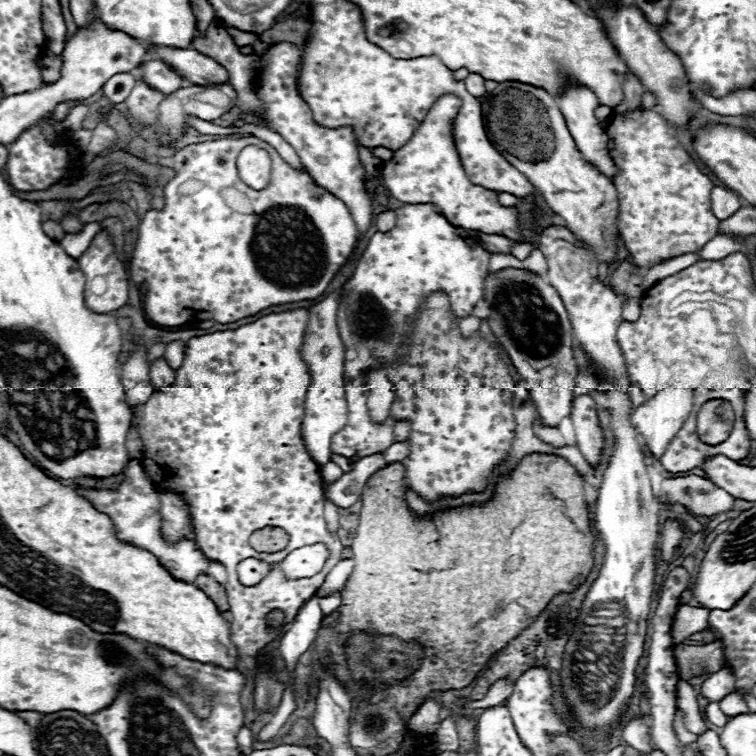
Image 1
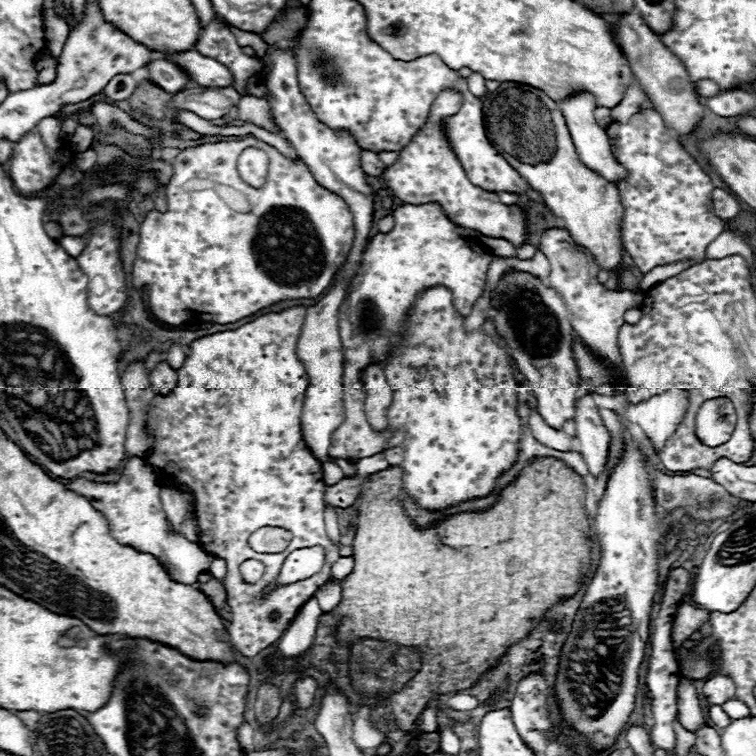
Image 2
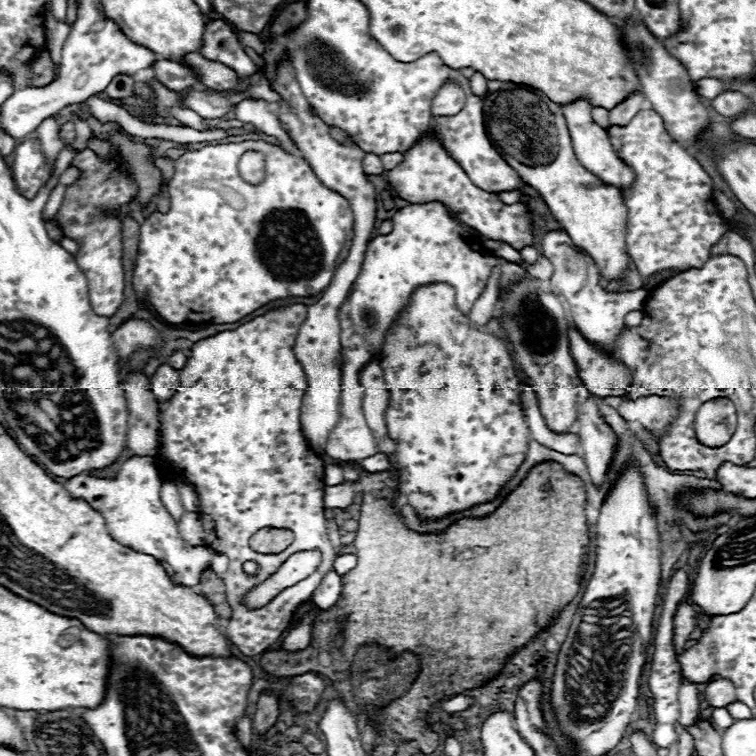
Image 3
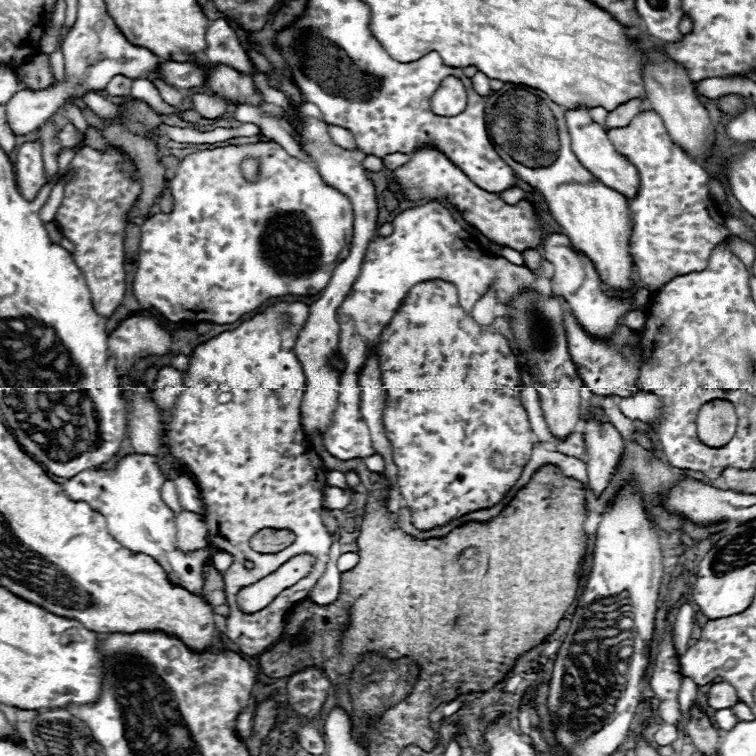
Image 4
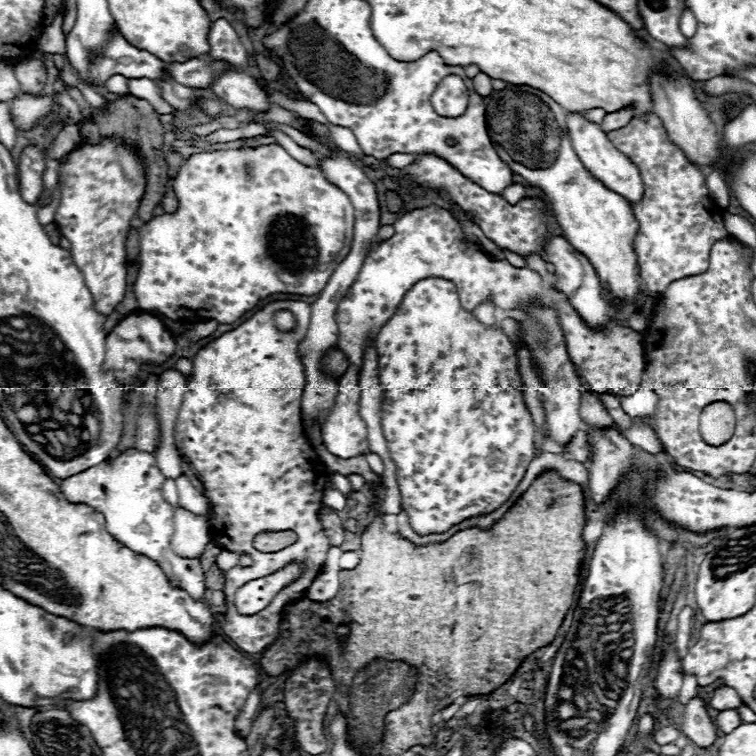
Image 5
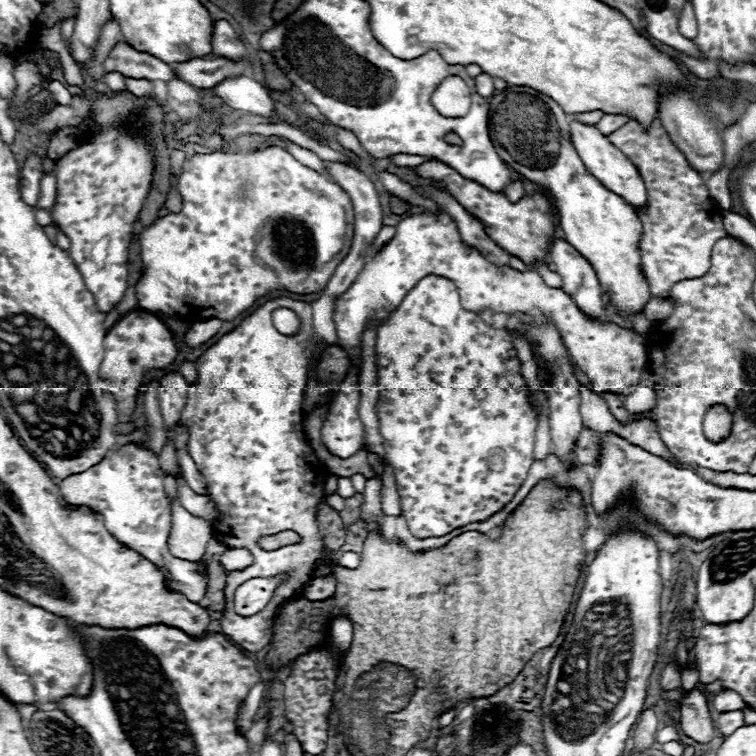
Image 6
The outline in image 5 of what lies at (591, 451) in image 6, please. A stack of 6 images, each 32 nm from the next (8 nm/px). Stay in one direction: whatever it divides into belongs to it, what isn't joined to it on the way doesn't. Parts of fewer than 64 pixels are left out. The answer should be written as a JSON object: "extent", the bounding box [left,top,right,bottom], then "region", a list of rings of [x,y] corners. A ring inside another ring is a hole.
{"extent":[566,432,588,462],"region":[[[578,432],[566,446],[566,454],[574,460],[580,460],[580,462],[586,462],[588,458],[588,436],[586,432]]]}

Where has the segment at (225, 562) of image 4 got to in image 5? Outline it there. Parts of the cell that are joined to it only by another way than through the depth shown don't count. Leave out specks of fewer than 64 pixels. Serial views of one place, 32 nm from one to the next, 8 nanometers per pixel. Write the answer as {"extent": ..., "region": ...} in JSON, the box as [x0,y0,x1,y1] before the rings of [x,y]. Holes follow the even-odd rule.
{"extent":[216,550,252,572],"region":[[[226,550],[216,556],[216,566],[218,566],[222,572],[230,570],[230,568],[236,566],[236,564],[248,566],[248,564],[252,564],[252,558],[248,558],[248,556],[242,556],[242,558],[240,558],[238,554],[232,554],[232,552],[226,552]]]}

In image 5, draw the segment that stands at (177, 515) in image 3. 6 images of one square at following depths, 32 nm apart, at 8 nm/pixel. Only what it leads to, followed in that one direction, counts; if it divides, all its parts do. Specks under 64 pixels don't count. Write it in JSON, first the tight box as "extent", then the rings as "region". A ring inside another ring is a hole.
{"extent":[162,478,178,508],"region":[[[170,478],[164,480],[162,496],[164,496],[164,500],[166,500],[172,508],[178,508],[178,492],[176,492],[176,484],[174,484],[174,480],[170,480]]]}

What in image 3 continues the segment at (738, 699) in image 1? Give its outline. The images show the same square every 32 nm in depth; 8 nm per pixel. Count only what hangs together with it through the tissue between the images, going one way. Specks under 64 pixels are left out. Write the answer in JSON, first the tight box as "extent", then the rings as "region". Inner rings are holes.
{"extent":[724,702,752,720],"region":[[[732,702],[732,704],[728,704],[728,706],[724,706],[728,712],[730,712],[730,716],[734,718],[734,720],[740,720],[740,718],[750,718],[752,714],[750,714],[750,708],[744,704],[744,702]]]}

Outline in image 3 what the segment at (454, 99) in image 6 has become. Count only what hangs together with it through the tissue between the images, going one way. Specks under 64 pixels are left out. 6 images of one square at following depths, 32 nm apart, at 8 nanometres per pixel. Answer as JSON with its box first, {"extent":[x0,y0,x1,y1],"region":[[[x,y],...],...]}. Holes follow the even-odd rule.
{"extent":[432,84,464,118],"region":[[[446,84],[440,88],[440,92],[436,94],[436,98],[432,100],[432,116],[440,118],[440,116],[454,116],[462,110],[464,106],[464,92],[460,90],[458,84]]]}

